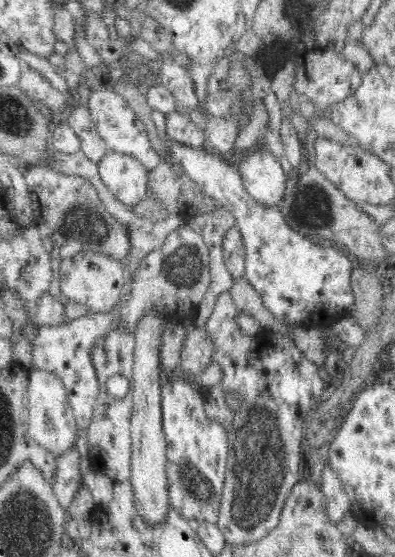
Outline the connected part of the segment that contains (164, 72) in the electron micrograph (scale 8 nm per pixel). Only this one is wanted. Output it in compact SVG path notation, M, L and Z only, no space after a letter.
M172 57L162 60L162 70L160 71L161 84L169 89L174 96L176 111L185 114L199 106L199 98L195 93L195 81L191 73L177 65Z

